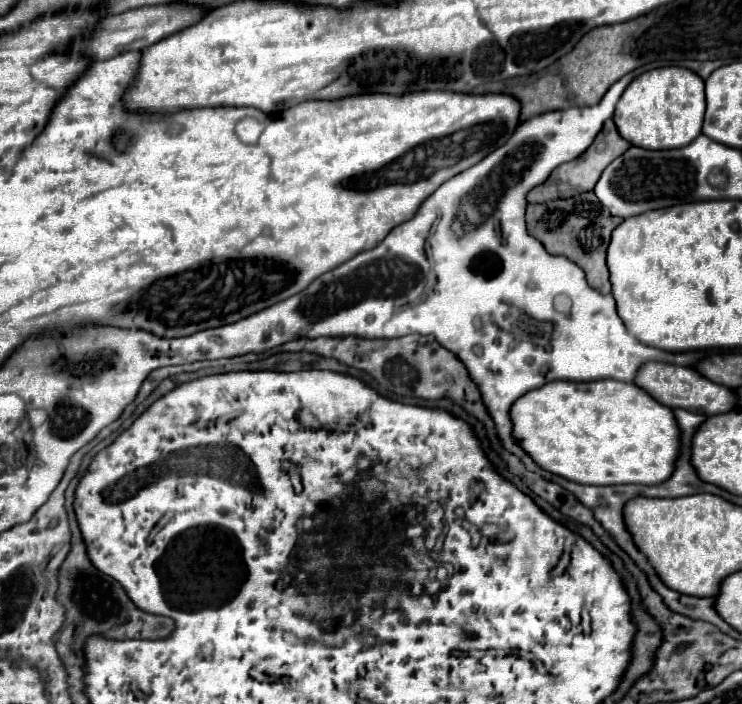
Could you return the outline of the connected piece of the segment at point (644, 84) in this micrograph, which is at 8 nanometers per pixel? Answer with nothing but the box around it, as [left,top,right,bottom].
[614,67,704,149]

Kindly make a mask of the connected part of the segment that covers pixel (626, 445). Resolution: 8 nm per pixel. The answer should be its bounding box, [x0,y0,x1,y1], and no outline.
[510,379,676,485]

